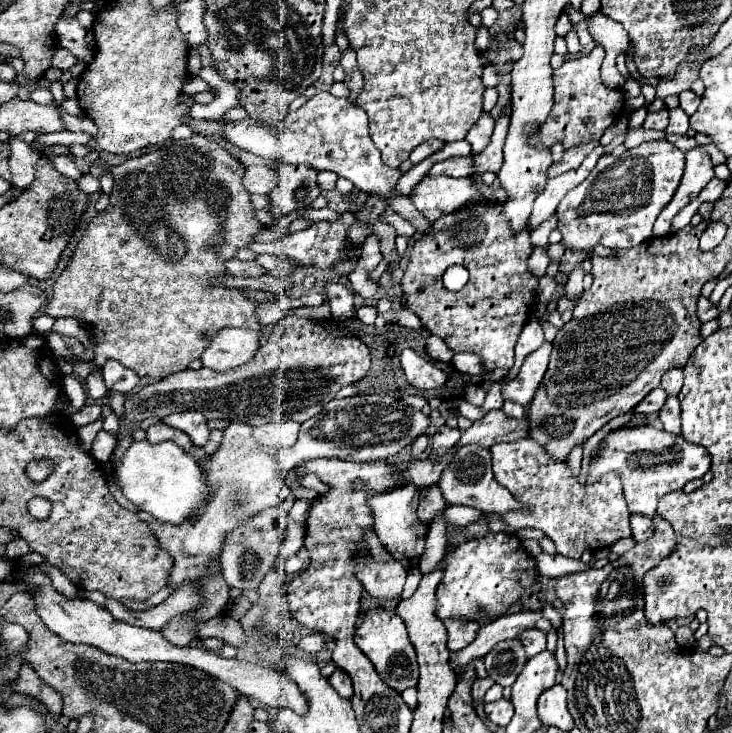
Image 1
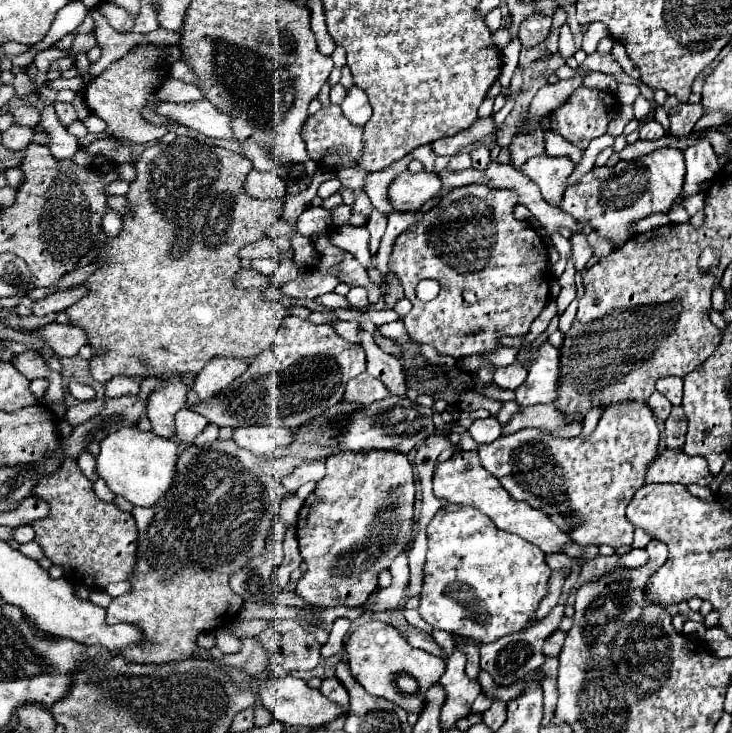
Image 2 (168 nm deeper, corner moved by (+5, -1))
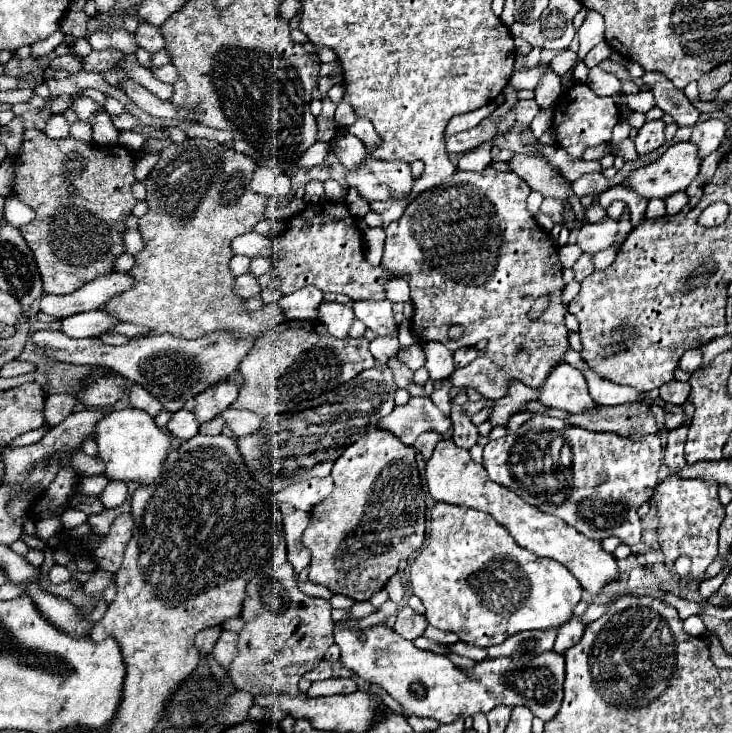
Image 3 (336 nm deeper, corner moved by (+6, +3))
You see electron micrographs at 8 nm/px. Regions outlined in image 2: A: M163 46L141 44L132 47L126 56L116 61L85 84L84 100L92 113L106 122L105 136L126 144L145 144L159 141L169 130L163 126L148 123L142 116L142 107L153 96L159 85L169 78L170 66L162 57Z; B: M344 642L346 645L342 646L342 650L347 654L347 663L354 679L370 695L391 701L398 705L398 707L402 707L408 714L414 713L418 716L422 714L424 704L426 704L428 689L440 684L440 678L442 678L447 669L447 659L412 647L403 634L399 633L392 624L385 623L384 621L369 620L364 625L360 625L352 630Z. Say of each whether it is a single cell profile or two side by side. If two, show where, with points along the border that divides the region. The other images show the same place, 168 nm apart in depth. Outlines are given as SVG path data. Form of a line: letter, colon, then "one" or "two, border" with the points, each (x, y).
A: one
B: one

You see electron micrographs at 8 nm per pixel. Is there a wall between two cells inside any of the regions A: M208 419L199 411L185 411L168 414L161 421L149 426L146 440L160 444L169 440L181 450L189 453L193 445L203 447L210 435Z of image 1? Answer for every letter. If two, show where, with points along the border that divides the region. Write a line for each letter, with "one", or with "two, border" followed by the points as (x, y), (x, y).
A: two, border (161, 421), (171, 427), (181, 429), (193, 444)

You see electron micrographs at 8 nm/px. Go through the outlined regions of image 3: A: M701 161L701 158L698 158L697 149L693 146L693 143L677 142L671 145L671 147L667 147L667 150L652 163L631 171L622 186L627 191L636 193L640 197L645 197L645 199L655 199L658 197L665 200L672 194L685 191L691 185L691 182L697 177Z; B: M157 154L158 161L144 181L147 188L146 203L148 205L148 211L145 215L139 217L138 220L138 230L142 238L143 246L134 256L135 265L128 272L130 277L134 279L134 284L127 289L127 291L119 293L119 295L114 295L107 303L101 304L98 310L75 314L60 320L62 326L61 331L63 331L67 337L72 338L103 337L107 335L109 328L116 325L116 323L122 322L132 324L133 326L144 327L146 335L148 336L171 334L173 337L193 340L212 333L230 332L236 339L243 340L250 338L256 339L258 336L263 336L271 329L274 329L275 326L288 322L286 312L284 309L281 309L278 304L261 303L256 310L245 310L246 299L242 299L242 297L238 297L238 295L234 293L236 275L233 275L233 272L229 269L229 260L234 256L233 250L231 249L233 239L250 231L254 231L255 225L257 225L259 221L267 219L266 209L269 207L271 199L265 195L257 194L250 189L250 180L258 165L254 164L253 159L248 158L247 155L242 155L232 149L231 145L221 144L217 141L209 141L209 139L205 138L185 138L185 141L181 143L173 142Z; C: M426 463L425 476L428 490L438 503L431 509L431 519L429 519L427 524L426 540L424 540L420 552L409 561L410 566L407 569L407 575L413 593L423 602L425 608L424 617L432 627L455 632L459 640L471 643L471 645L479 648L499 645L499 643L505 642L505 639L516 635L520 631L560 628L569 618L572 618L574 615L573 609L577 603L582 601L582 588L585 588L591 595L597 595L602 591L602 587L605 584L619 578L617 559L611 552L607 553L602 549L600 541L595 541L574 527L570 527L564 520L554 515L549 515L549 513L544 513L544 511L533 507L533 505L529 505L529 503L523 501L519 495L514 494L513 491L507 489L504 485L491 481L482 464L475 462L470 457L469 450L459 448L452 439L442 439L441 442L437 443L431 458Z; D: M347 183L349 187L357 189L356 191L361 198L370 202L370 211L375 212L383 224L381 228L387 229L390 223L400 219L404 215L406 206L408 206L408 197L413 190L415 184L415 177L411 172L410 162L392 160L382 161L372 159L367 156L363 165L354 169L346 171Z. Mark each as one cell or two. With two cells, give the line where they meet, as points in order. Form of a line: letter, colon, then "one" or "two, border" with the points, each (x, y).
A: one
B: two, border (97, 310), (101, 310), (107, 315), (114, 317), (119, 322)
C: two, border (438, 502), (469, 506), (489, 514), (520, 546), (560, 562), (582, 587)
D: two, border (407, 197), (399, 200), (372, 200), (370, 202)

